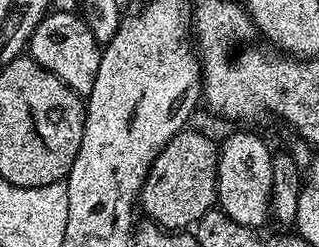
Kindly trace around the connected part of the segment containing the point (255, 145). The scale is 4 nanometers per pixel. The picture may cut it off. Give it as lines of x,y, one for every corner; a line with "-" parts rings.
242,130
221,139
218,151
217,205
238,224
262,228
270,218
270,193
272,192
272,150
258,134

